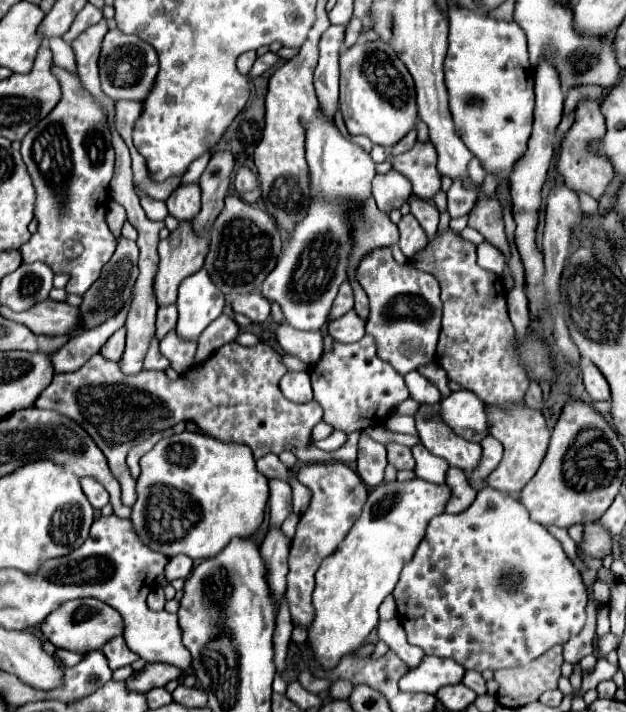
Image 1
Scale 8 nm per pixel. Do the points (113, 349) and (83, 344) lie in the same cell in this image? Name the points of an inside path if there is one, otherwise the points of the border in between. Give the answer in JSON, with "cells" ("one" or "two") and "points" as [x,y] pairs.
{"cells":"two","points":[[100,352],[100,349],[102,349],[102,347],[106,344],[106,341],[108,341],[108,339],[118,329],[121,329],[123,326],[125,326]]}

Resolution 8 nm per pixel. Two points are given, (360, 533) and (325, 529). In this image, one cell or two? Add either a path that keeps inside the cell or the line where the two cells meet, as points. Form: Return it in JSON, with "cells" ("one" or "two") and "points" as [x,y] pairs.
{"cells":"two","points":[[315,583],[315,576],[322,561],[336,550],[336,547],[342,542],[342,539],[352,528],[352,525],[360,517],[370,489]]}

